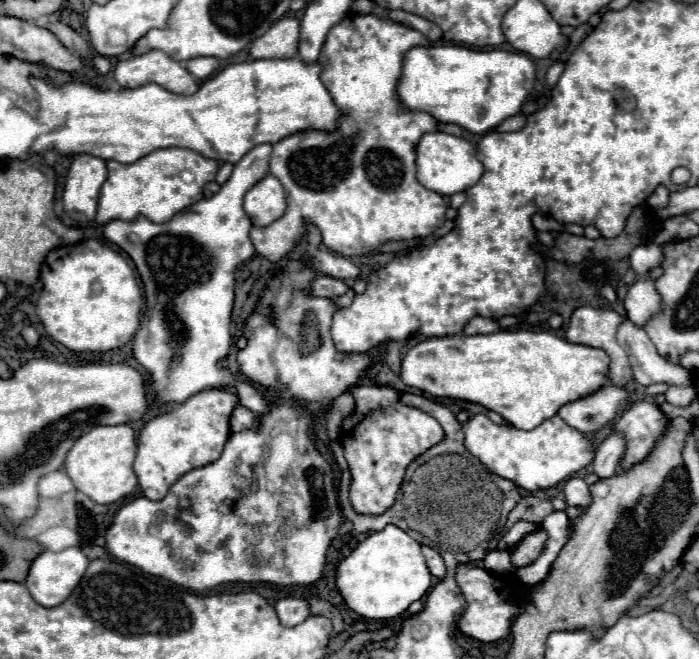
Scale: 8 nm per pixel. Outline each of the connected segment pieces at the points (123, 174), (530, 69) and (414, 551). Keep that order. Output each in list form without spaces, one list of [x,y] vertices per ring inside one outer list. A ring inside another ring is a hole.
[[[182,148],[154,150],[134,164],[108,160],[106,166],[108,178],[102,184],[96,212],[96,222],[102,226],[112,220],[132,222],[140,216],[146,216],[152,222],[168,222],[174,214],[202,200],[204,184],[214,180],[218,172],[216,160],[208,160],[192,150]]]
[[[414,46],[406,52],[402,62],[402,74],[398,80],[398,100],[400,108],[404,110],[418,110],[434,116],[442,124],[458,124],[460,128],[482,134],[496,128],[502,120],[520,112],[522,102],[534,88],[536,80],[536,66],[530,56],[522,52],[508,52],[508,50],[470,50],[466,46]]]
[[[388,524],[380,532],[368,534],[366,540],[362,540],[350,552],[350,556],[340,562],[340,566],[336,570],[336,588],[340,590],[346,604],[356,614],[360,614],[364,618],[372,618],[372,620],[390,620],[390,618],[400,616],[404,610],[408,610],[408,606],[412,602],[422,600],[430,586],[432,586],[432,576],[430,576],[430,570],[422,556],[422,546],[412,536],[408,536],[404,530],[400,530],[398,526],[392,526],[392,524]]]

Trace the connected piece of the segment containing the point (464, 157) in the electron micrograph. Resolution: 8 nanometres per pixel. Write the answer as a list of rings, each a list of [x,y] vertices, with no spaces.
[[[428,132],[420,138],[416,146],[416,178],[418,182],[442,196],[452,196],[456,192],[464,192],[472,184],[476,184],[482,176],[484,168],[476,160],[476,148],[458,136],[444,132]]]

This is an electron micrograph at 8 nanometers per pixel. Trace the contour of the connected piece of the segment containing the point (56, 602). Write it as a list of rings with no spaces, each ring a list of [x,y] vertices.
[[[66,548],[60,552],[46,550],[32,562],[30,572],[26,576],[26,588],[40,606],[54,608],[54,606],[60,606],[72,594],[72,590],[82,580],[86,568],[88,568],[88,558],[82,554],[80,548]]]

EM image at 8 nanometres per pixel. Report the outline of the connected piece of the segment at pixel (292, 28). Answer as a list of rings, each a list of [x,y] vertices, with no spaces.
[[[284,16],[252,44],[250,58],[294,58],[298,54],[298,40],[300,20]]]

